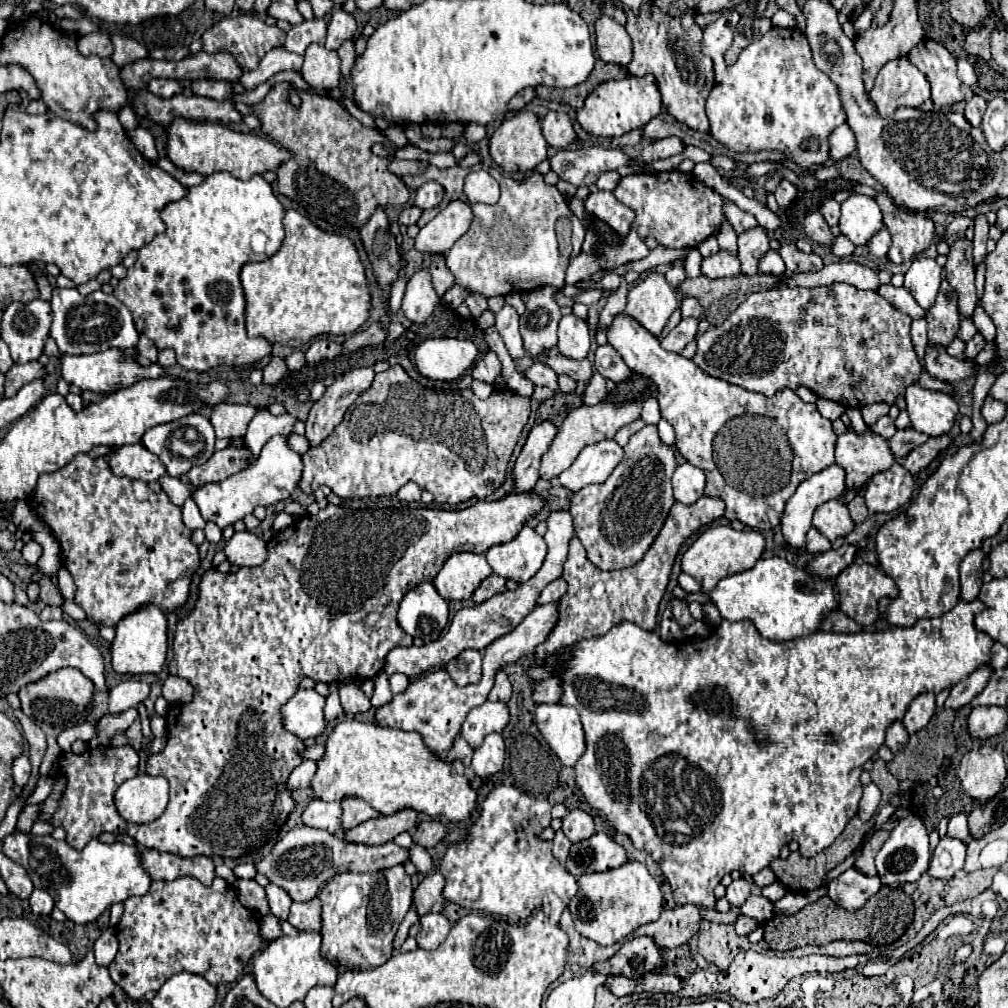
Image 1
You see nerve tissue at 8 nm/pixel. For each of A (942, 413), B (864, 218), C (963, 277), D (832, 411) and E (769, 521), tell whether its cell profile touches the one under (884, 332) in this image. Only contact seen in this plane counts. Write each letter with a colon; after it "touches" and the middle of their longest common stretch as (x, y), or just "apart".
A: touches (908, 385)
B: apart
C: apart
D: touches (833, 400)
E: touches (737, 384)

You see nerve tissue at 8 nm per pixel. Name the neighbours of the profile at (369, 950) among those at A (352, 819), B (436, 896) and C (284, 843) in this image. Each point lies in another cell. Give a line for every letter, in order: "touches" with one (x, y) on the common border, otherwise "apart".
A: apart
B: touches (411, 897)
C: touches (357, 872)

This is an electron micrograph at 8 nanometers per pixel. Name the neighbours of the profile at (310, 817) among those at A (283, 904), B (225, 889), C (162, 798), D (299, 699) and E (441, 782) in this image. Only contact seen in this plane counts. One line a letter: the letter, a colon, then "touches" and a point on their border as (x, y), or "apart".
A: apart
B: apart
C: apart
D: apart
E: touches (326, 800)

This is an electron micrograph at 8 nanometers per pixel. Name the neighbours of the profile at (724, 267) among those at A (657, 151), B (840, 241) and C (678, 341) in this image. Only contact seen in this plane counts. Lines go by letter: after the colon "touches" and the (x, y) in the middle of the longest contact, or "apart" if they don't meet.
A: apart
B: apart
C: apart

